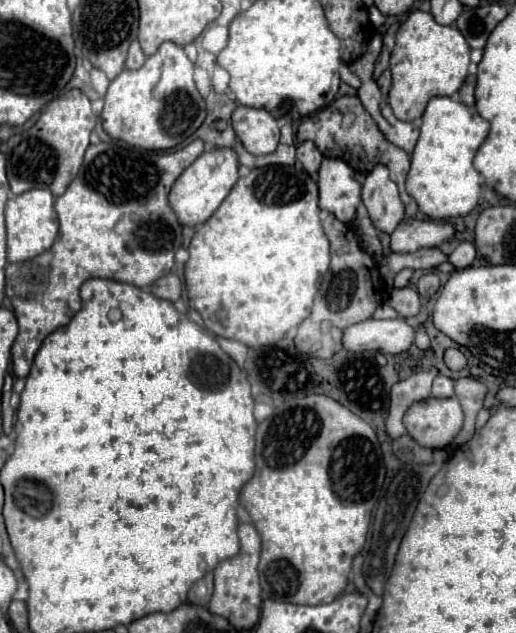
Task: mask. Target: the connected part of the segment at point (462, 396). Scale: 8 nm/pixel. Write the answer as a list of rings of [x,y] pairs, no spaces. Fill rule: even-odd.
[[[469,376],[459,378],[459,380],[455,380],[455,396],[459,398],[459,402],[465,410],[465,424],[463,424],[461,432],[457,434],[457,438],[453,440],[453,446],[461,446],[475,432],[475,418],[477,418],[477,412],[483,408],[483,402],[487,396],[487,386]]]

